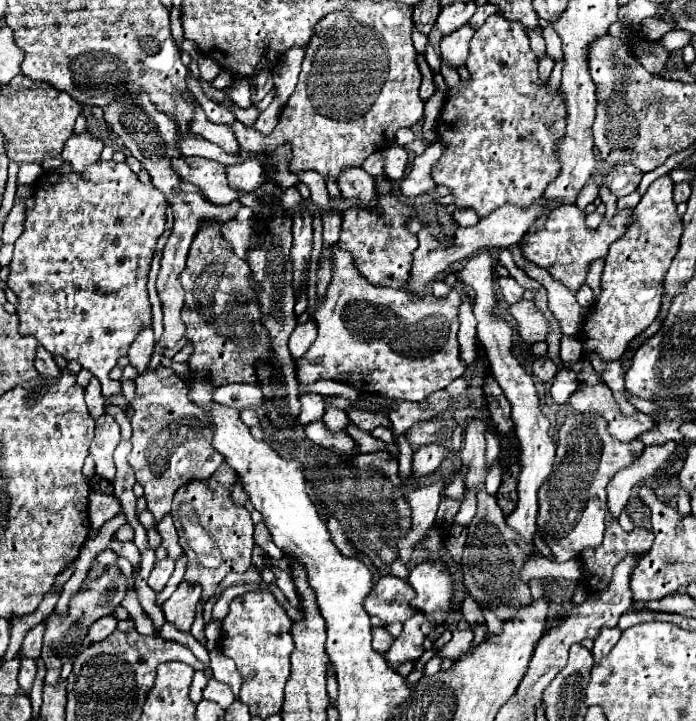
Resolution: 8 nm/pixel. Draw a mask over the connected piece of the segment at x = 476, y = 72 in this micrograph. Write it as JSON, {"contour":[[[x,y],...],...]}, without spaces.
{"contour":[[[493,14],[471,38],[471,52],[465,62],[471,82],[459,90],[449,90],[441,116],[437,120],[439,140],[447,144],[443,156],[433,166],[433,180],[451,188],[457,208],[473,208],[480,218],[504,204],[527,208],[543,196],[545,186],[557,176],[559,164],[555,142],[565,134],[565,106],[559,92],[549,92],[537,84],[537,58],[529,48],[529,36],[517,22]]]}

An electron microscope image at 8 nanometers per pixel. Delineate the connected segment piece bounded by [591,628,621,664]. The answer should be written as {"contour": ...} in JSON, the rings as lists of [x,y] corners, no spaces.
{"contour":[[[603,628],[601,630],[601,636],[595,640],[595,648],[591,650],[591,654],[595,658],[595,664],[599,664],[609,654],[609,650],[617,644],[619,638],[621,638],[619,628]]]}

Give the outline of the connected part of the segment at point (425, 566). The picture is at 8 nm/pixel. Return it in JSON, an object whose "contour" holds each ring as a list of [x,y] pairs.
{"contour":[[[423,562],[409,574],[409,584],[413,584],[417,596],[413,598],[413,608],[425,612],[431,622],[447,622],[447,612],[451,610],[451,576],[443,572],[441,562]]]}

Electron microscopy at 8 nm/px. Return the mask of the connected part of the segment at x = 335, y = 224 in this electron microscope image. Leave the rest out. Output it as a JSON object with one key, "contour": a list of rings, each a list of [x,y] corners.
{"contour":[[[327,214],[323,216],[323,248],[335,244],[339,240],[339,230],[341,230],[341,216],[339,214]]]}

